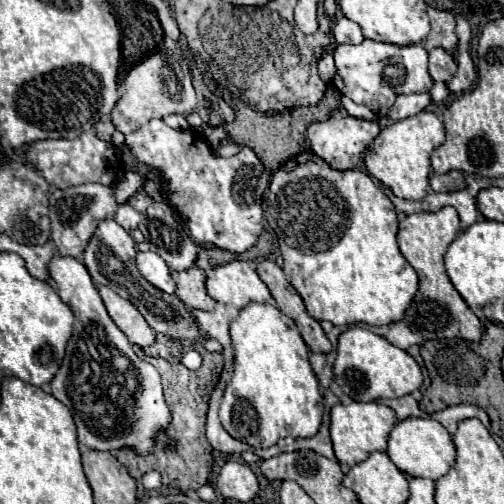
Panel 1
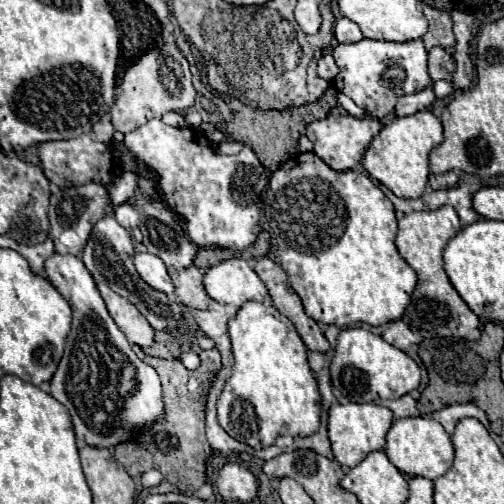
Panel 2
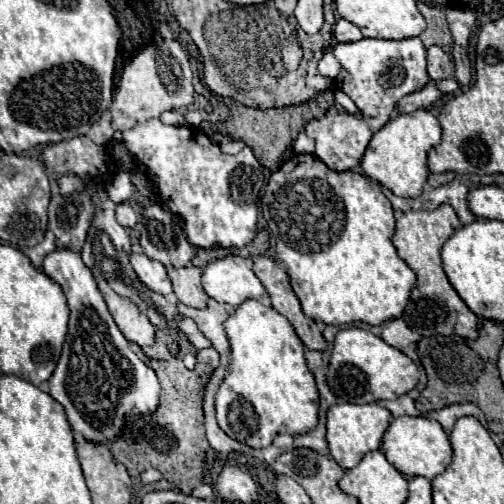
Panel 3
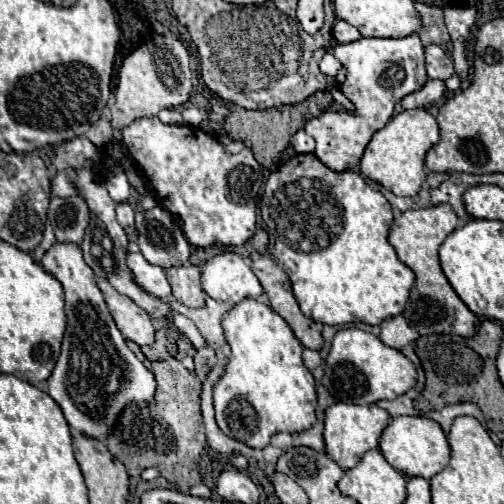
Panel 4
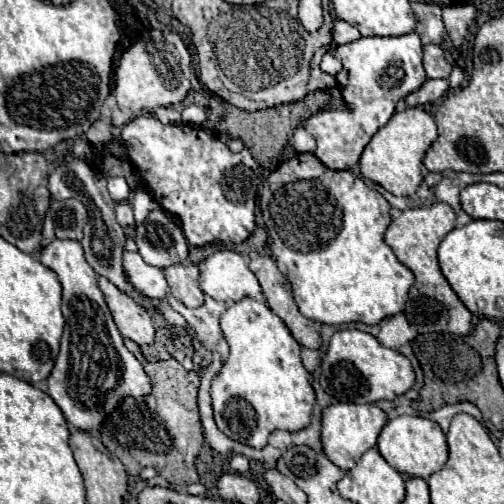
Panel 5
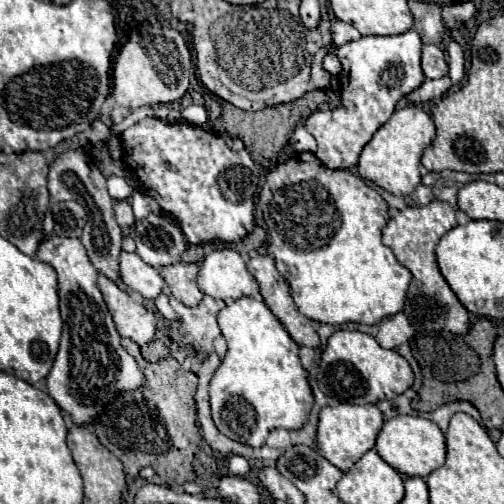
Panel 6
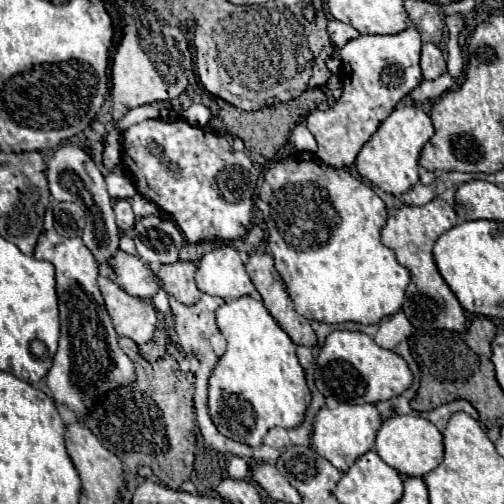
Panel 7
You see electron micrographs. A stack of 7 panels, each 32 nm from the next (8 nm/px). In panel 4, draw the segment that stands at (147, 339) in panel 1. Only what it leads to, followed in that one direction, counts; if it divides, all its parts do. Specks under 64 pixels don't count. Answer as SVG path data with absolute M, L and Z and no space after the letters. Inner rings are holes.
M98 278L98 288L102 290L108 310L112 312L112 318L116 320L116 326L124 334L124 338L136 342L138 346L152 344L154 324L148 312L144 312L134 300L128 300L128 296L116 292L112 284L108 284L108 280L104 278Z

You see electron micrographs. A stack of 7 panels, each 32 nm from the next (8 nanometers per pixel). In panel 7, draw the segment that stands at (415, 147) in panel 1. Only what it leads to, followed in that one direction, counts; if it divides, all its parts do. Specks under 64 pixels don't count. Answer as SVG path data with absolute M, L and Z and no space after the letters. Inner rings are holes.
M396 106L358 152L356 170L364 180L370 180L380 190L400 196L418 182L418 156L432 136L434 128L428 114L416 106Z

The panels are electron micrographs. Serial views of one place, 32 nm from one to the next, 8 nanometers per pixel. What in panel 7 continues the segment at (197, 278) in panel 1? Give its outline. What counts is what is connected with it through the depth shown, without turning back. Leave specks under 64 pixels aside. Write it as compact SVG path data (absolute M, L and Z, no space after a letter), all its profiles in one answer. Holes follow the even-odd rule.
M178 260L174 264L162 264L156 276L160 278L162 288L178 302L194 304L202 296L202 292L196 288L194 272L196 272L196 266L192 262Z

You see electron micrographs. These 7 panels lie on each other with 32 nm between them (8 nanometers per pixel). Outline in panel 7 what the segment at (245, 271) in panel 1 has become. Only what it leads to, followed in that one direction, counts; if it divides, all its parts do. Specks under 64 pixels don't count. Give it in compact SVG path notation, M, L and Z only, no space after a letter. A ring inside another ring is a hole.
M218 246L206 252L198 262L194 278L200 292L220 296L224 300L256 292L244 270L240 254L232 246Z

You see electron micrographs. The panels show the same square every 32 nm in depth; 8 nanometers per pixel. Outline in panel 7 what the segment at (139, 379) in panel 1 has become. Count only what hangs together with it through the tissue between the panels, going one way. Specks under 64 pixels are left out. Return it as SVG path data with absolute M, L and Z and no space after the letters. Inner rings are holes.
M54 228L44 230L34 248L34 256L54 264L60 304L60 342L46 380L58 402L66 404L78 416L84 416L98 394L134 380L134 364L118 348L118 336L96 284L98 262L82 238L60 236Z

